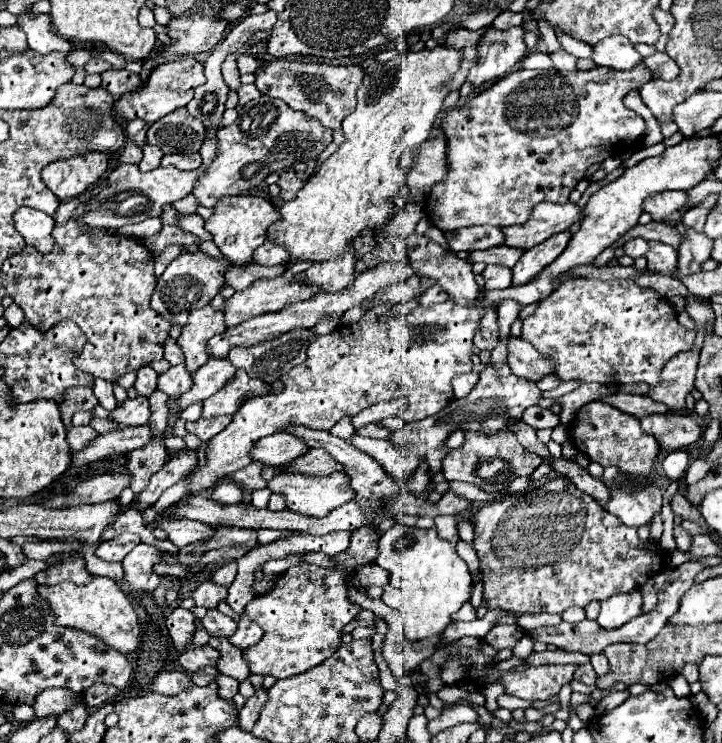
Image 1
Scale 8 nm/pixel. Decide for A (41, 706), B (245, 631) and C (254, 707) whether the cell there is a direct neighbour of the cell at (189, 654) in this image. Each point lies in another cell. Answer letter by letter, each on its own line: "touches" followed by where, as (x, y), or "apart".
A: apart
B: apart
C: apart

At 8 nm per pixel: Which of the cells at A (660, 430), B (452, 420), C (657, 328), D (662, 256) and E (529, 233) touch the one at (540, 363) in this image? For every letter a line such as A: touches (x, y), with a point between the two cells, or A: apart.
A: apart
B: touches (518, 375)
C: touches (539, 352)
D: apart
E: apart

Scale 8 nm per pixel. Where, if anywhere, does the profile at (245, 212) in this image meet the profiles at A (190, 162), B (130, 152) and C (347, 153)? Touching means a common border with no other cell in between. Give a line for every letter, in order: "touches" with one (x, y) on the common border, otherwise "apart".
A: apart
B: apart
C: touches (273, 221)

